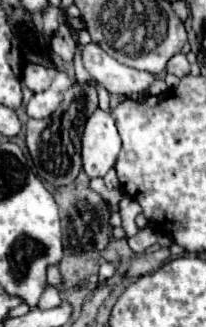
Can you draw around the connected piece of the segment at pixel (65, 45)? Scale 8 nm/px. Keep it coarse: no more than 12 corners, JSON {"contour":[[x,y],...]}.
{"contour":[[61,24],[53,38],[53,52],[67,64],[75,56],[75,40]]}

